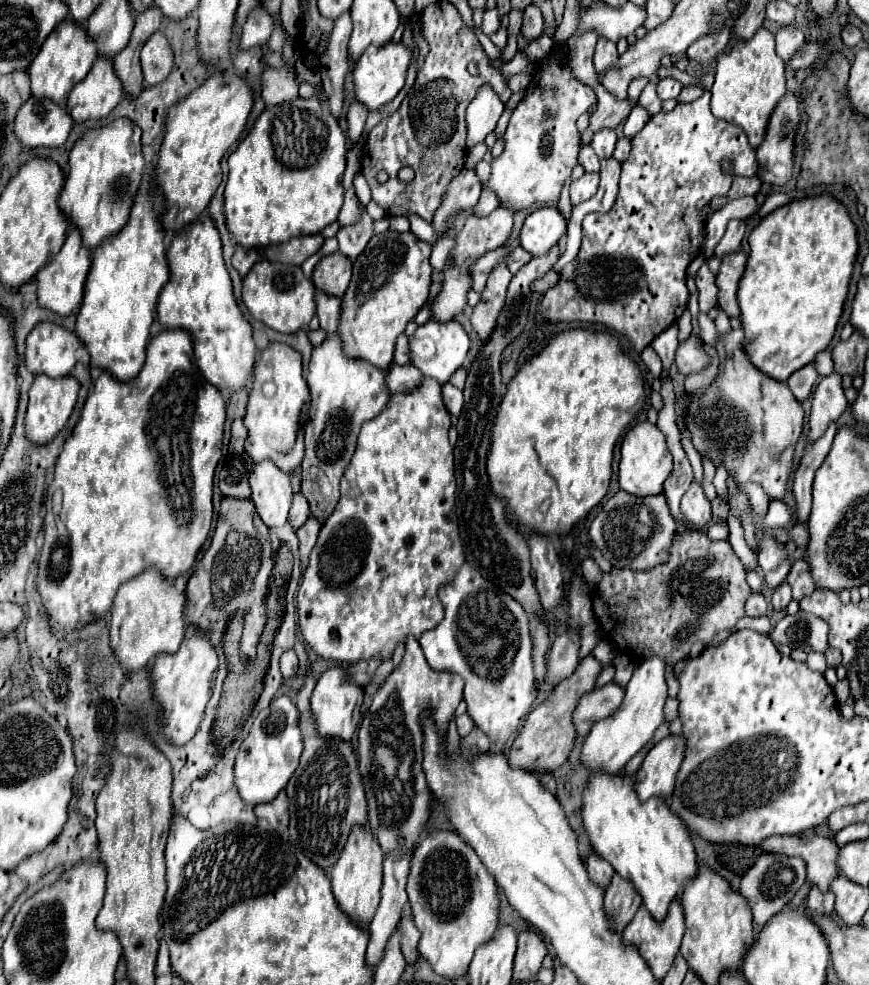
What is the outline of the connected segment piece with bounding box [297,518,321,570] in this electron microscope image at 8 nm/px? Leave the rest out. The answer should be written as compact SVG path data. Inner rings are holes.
M309 518L299 530L297 530L297 538L299 538L299 556L301 556L301 568L305 570L309 564L309 554L313 550L313 546L317 544L317 536L319 536L321 524L313 518Z

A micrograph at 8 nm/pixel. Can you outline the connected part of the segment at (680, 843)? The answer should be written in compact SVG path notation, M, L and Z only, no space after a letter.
M595 774L589 778L589 784L583 792L583 822L585 822L589 840L593 844L593 850L603 860L607 860L623 880L629 880L631 884L635 884L635 890L643 898L643 906L651 912L651 916L657 922L661 922L667 916L671 902L681 894L685 882L697 876L695 848L683 822L669 810L667 802L663 800L651 798L649 802L639 802L633 788L633 778L623 774L617 774L617 776Z

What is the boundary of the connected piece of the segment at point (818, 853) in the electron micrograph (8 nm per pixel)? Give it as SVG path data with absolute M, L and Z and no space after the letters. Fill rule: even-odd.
M803 832L795 836L771 836L761 842L761 850L767 854L801 856L807 862L807 880L821 890L827 890L831 880L839 874L835 856L839 848L831 838L817 836L815 832Z

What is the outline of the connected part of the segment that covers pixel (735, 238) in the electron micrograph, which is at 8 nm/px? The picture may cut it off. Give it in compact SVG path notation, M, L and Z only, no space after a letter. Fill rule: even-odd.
M729 220L725 236L719 242L719 246L715 248L715 256L717 258L723 258L729 252L737 252L739 246L741 246L741 240L745 236L745 228L747 228L747 222L745 220Z

